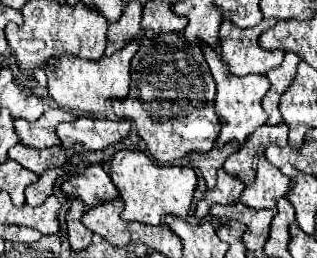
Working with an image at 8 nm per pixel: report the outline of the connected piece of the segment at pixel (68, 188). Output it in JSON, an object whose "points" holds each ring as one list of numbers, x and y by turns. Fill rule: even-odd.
{"points":[[93,164,83,174,65,180,61,190,69,198,79,198,87,208,95,208,117,196,117,188,101,164]]}

